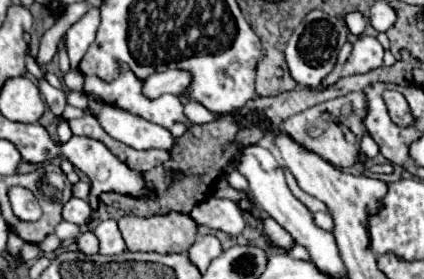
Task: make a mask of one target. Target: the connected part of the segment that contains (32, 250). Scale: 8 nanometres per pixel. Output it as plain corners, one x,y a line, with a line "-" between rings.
25,243
20,251
20,257
25,262
30,262
38,259
42,253
34,243

